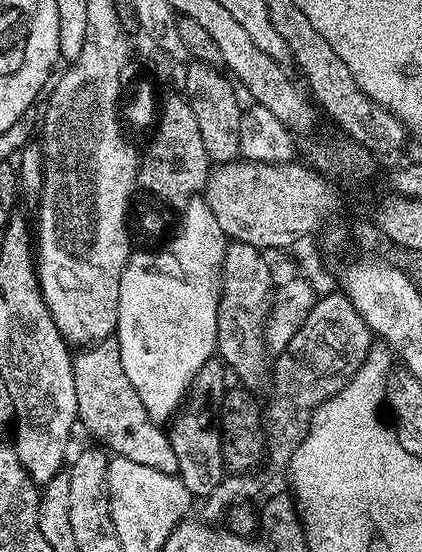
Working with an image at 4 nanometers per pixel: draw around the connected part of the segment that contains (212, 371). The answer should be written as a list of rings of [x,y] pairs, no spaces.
[[[214,356],[207,359],[201,370],[197,373],[196,378],[193,379],[193,385],[191,387],[193,403],[189,407],[186,405],[172,419],[171,425],[167,430],[169,443],[177,457],[177,474],[182,484],[189,489],[190,495],[193,496],[197,496],[197,494],[200,494],[200,496],[209,495],[212,489],[218,487],[227,475],[227,459],[221,451],[219,422],[215,417],[214,411],[212,414],[211,411],[205,410],[204,406],[205,397],[208,394],[221,396],[226,393],[225,374],[227,375],[227,370],[220,357]]]

